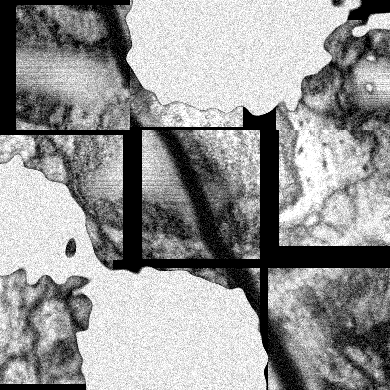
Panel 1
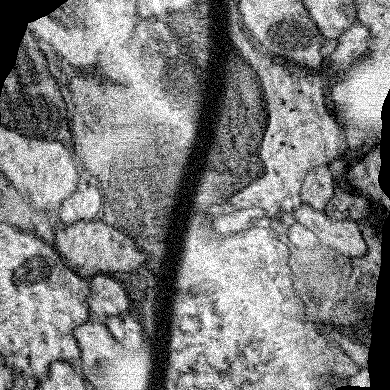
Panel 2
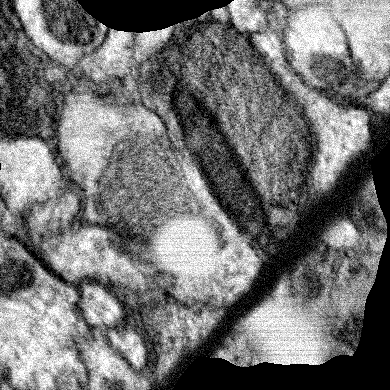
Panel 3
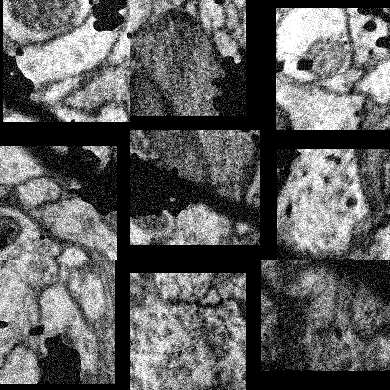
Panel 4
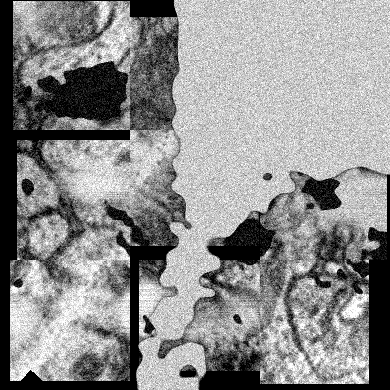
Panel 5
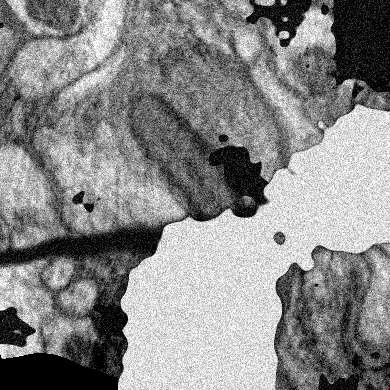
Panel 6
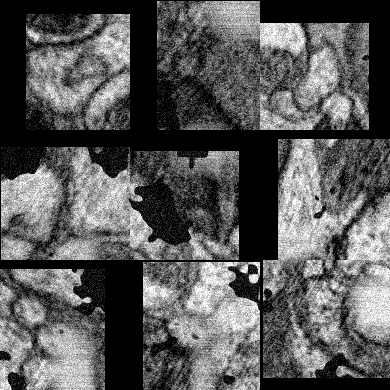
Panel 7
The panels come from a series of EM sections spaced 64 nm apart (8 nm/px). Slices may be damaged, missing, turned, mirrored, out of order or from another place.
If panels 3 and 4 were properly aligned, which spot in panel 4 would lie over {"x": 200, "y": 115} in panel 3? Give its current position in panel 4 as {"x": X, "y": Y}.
{"x": 155, "y": 98}

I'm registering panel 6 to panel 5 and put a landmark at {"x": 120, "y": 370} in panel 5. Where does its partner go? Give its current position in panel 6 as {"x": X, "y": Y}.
{"x": 92, "y": 349}

